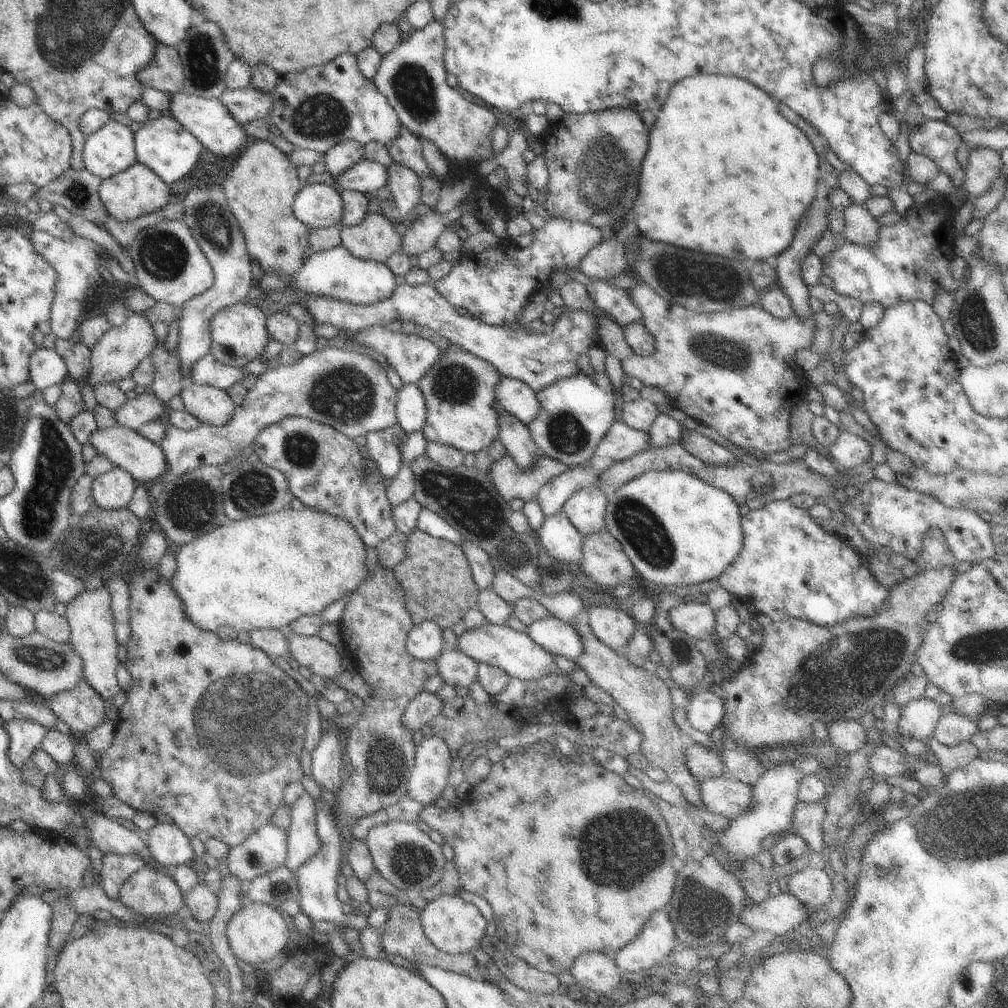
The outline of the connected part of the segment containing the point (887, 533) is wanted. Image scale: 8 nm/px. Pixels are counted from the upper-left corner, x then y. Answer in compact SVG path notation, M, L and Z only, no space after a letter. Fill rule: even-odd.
M870 479L859 487L857 495L847 498L842 511L852 519L869 545L888 546L892 552L906 556L911 564L922 554L923 539L936 528L944 535L958 562L979 563L998 552L991 535L992 524L984 521L980 514L962 507L948 508L936 497L898 483Z

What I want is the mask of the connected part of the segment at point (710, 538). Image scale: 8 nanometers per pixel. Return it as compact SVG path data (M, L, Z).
M650 471L608 494L605 512L608 532L623 546L638 575L666 586L692 586L718 580L743 547L744 531L740 505L721 488L684 471Z

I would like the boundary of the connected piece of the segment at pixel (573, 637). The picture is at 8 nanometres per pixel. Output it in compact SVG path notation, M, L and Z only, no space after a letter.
M554 616L542 617L530 624L527 635L552 655L560 654L576 662L583 653L583 644L574 626Z

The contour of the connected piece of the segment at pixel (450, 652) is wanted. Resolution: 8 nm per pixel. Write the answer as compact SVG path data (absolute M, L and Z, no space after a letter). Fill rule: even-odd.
M447 647L436 661L444 683L454 688L468 688L477 681L478 662L456 648Z

